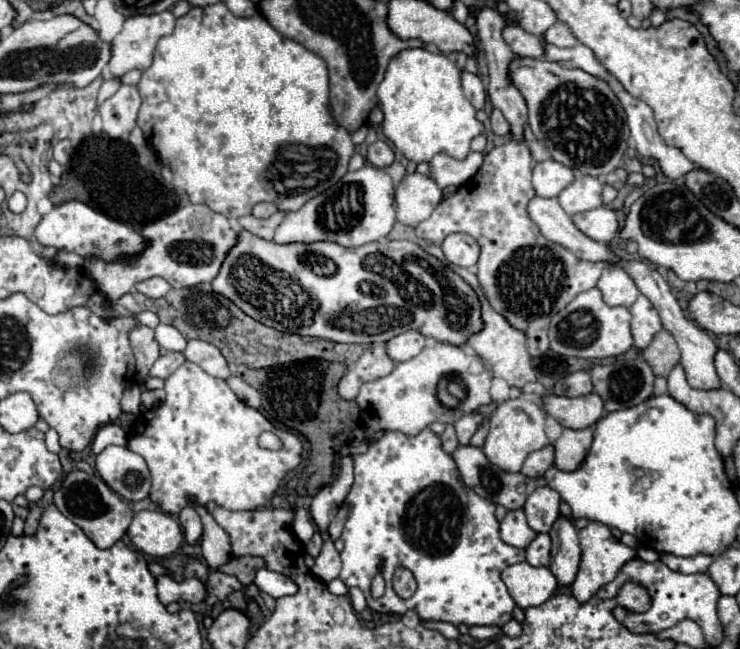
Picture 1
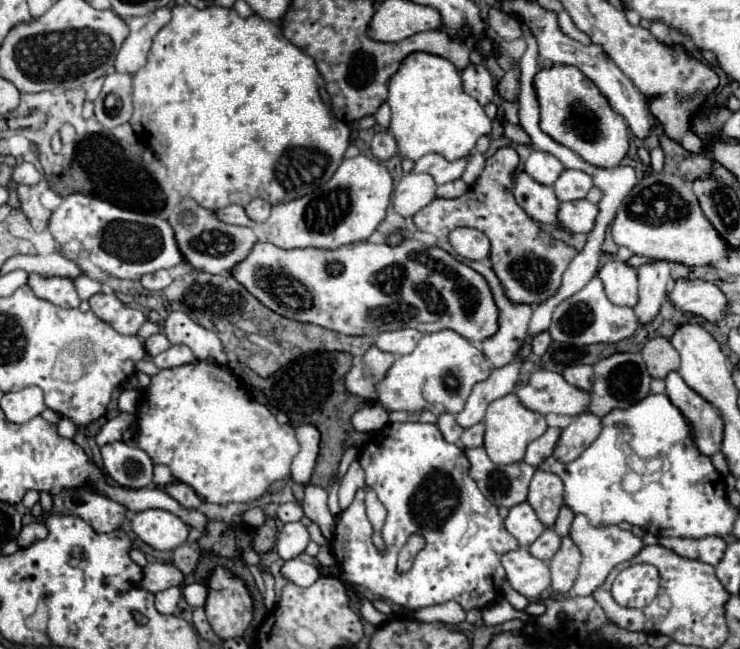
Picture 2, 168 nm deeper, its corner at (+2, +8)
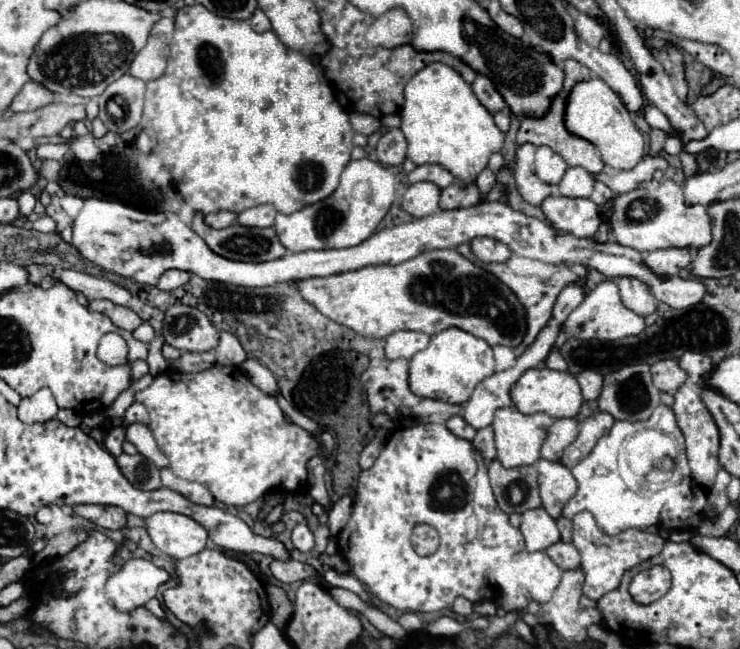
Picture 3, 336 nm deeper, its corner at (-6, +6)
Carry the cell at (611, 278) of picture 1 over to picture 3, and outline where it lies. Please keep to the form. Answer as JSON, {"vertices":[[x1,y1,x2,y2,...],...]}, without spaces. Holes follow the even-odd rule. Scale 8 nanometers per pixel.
{"vertices":[[618,278,616,284,620,288,620,296,622,296,626,308,630,308,632,312,636,312,640,316,648,316,648,314,656,312,656,300,640,280]]}

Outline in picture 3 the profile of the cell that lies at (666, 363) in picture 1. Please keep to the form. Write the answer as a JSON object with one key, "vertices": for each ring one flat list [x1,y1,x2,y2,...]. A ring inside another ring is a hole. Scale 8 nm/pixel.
{"vertices":[[660,360,652,368,652,382,658,390,674,394,688,378,688,374,678,366,676,360]]}

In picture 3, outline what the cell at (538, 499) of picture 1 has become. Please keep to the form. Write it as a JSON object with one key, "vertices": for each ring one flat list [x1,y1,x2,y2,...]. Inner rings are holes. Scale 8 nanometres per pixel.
{"vertices":[[540,460,538,462,538,484,540,484,540,496,544,510,558,518,562,514,564,504,576,494,576,478,562,462,552,460]]}

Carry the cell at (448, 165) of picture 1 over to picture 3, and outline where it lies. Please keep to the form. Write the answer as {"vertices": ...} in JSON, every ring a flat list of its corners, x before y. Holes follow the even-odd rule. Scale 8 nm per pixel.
{"vertices":[[422,164,422,166,416,166,408,174,408,180,410,180,410,184,428,180,428,182,434,182,438,188,448,188,454,182,454,176,446,168,442,168,438,164]]}

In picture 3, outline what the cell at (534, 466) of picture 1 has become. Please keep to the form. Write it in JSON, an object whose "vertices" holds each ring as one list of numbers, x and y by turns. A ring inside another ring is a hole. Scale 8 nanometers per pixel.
{"vertices":[[558,418,550,426,548,436,542,444,542,458,558,462,564,450,568,448,568,444,576,440,576,436,578,436,578,420,576,418]]}

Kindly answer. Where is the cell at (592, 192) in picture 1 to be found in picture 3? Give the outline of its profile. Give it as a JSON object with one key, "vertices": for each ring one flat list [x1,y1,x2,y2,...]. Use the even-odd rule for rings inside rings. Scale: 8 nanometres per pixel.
{"vertices":[[568,168,566,174,562,176,558,188,562,196,572,196,572,198,590,198,594,190,594,178,590,172,584,168]]}

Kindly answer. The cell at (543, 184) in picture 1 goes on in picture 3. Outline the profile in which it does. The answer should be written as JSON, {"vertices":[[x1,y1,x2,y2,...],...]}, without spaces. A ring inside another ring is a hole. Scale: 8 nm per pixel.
{"vertices":[[538,146,534,164,536,164,538,178,544,180,546,184,558,184,566,172,566,168,568,168,564,158,548,146]]}

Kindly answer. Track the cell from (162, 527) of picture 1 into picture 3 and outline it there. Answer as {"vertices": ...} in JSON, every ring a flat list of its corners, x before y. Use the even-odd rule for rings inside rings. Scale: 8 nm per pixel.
{"vertices":[[156,512,146,520,146,528,154,546,174,560,194,556,196,552,202,552,206,548,208,532,190,516]]}

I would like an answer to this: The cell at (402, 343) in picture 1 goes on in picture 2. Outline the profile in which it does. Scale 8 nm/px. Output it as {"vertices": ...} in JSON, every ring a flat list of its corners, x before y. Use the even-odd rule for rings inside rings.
{"vertices":[[402,328,402,330,394,330,394,332,382,332,376,338,376,346,384,352,402,356,402,354,410,354,416,348,420,338,422,338,422,334,418,330]]}

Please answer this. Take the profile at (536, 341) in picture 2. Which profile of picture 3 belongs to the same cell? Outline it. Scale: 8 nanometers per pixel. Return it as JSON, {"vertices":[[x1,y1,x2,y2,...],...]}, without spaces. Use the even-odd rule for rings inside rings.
{"vertices":[[552,350,552,352,548,354,548,358,546,358,546,366,548,366,548,368,552,368,552,370,568,372,568,364,566,364,566,360,560,356,560,352,558,352,558,350]]}

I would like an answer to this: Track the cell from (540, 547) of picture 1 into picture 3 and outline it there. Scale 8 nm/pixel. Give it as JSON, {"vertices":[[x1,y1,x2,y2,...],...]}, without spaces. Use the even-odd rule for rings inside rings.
{"vertices":[[556,542,552,544,546,554,562,568,562,570,572,570,572,568,580,568,580,554,574,548,574,544,568,542]]}

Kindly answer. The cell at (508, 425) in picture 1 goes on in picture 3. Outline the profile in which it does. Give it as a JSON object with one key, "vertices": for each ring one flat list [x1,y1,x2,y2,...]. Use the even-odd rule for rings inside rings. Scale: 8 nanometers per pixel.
{"vertices":[[516,406,500,408,494,414,492,430,496,436,496,450,498,450,498,460,504,464,504,468,518,468,518,466,530,466,540,460,540,448,542,442,546,440,546,430,552,426,554,418,548,414,532,414,526,416,518,412]]}

